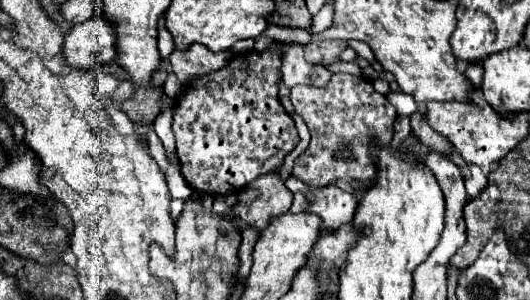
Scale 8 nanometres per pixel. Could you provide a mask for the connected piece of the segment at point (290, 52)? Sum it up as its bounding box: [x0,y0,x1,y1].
[283,43,331,89]

